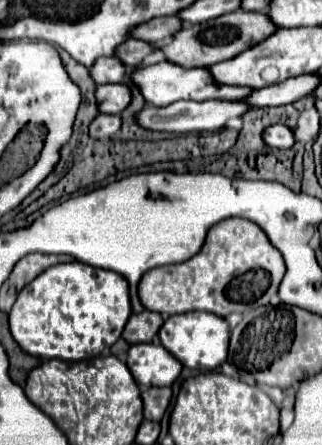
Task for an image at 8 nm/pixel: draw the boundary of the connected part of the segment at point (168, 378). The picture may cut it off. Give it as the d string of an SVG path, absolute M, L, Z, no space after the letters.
M139 343L131 345L127 367L139 385L173 385L183 365L161 345Z

